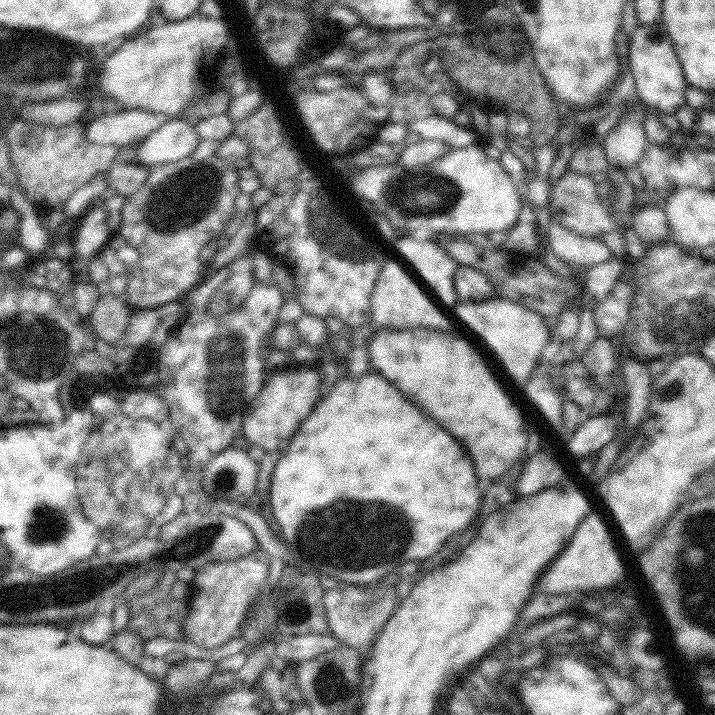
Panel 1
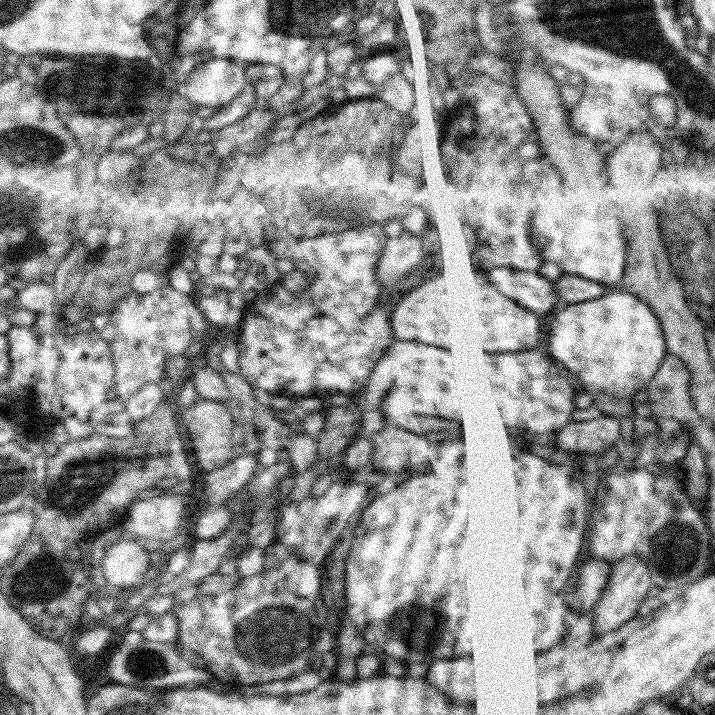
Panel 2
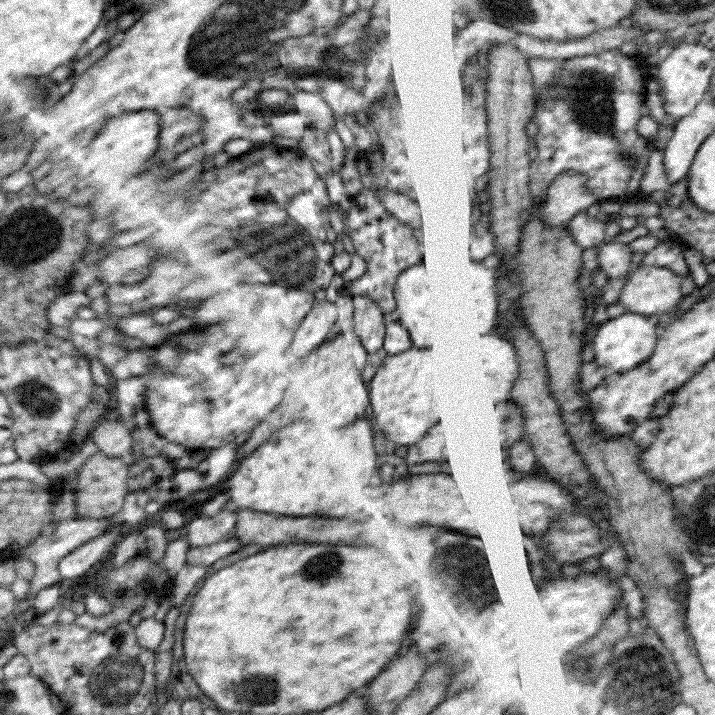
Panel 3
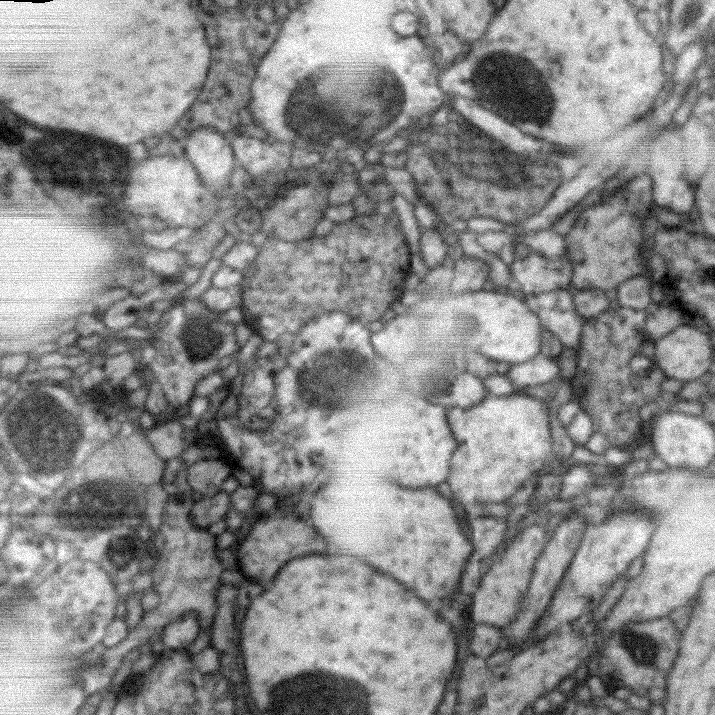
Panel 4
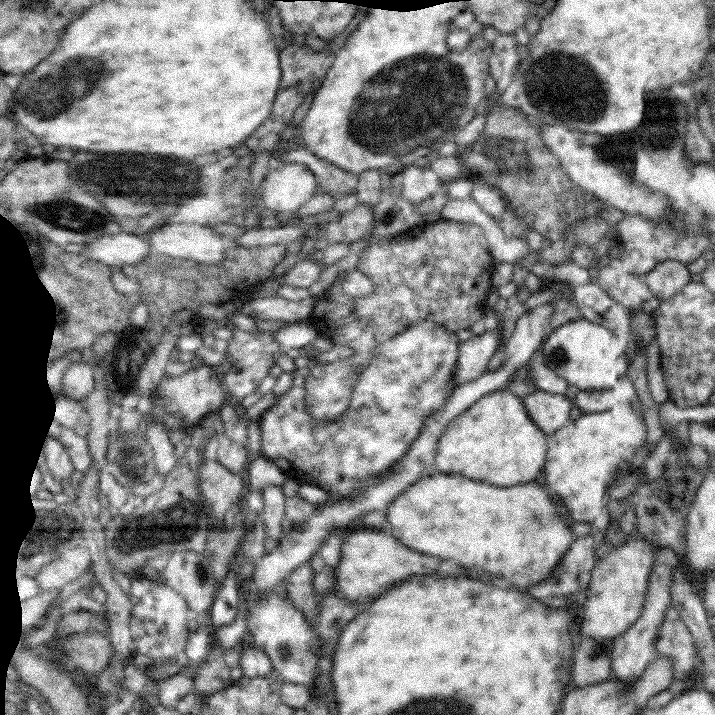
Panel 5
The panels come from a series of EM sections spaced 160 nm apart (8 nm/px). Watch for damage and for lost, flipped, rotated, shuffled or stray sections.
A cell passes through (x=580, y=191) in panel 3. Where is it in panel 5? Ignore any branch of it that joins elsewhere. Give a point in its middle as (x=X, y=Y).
(x=670, y=278)

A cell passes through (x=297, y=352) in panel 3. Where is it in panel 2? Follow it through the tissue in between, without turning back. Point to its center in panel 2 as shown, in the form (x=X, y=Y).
(x=404, y=251)

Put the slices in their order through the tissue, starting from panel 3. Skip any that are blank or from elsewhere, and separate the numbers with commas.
3, 2, 5, 4, 1

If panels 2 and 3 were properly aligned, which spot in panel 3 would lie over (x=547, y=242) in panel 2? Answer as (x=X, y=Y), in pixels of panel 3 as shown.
(x=399, y=289)

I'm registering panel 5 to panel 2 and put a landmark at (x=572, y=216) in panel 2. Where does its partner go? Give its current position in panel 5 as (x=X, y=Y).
(x=588, y=348)

